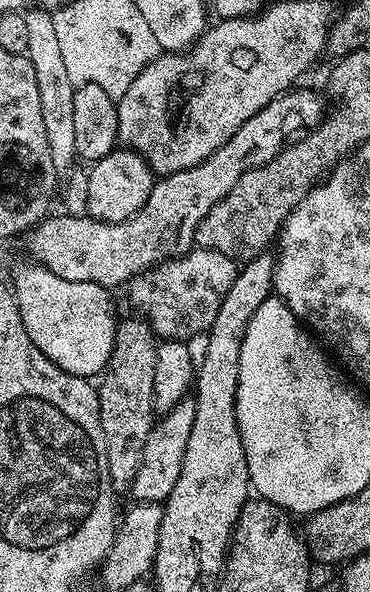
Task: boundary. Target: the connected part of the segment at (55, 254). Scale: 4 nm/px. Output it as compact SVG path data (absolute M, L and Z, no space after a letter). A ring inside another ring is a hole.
M303 87L283 93L269 102L269 106L257 110L225 146L197 166L156 179L145 206L128 220L107 224L87 214L79 217L48 215L26 233L30 255L59 278L69 282L93 282L110 290L115 290L118 284L126 285L154 264L184 256L195 244L195 231L201 218L233 190L241 174L265 166L283 151L288 139L287 120L304 120L307 126L315 126L324 119L324 97Z

